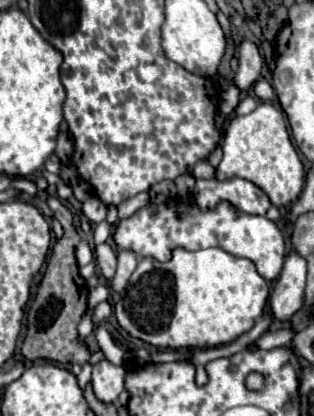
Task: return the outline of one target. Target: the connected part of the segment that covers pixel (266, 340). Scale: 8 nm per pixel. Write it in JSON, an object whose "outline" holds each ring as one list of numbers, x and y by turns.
{"outline":[[279,329,275,333,263,333,253,345,257,345,259,349,267,349,269,351,269,349,277,349,277,347,289,345,291,337,293,337,291,329]]}

